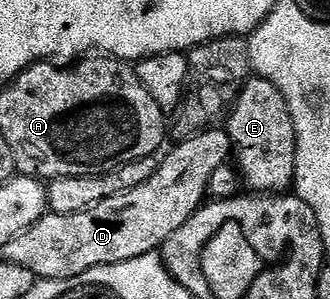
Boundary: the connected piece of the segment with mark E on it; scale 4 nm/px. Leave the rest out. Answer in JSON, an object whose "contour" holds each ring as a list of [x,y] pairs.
{"contour":[[[254,76],[241,87],[233,106],[229,111],[228,133],[236,158],[238,154],[236,169],[243,183],[262,196],[287,193],[294,185],[296,132],[284,96],[280,96],[280,92],[268,79]]]}

